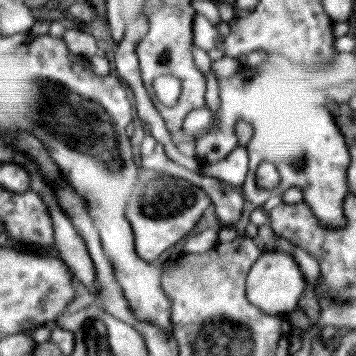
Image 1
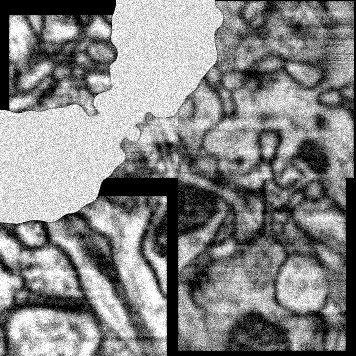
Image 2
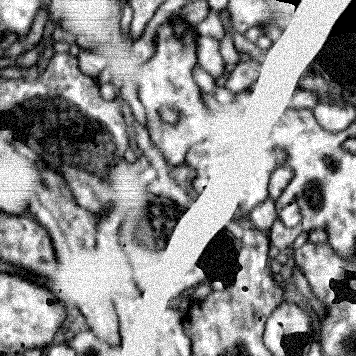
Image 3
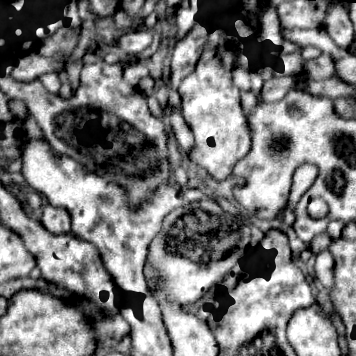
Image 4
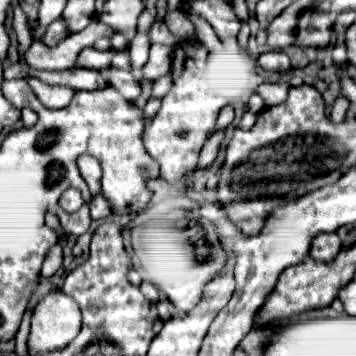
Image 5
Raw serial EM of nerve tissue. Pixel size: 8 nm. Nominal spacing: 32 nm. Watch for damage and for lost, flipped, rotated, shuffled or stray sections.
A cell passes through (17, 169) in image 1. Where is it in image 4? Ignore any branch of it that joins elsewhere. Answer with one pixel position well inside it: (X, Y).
(58, 221)

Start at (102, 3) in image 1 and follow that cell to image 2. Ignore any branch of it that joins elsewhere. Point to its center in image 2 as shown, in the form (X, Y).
(99, 30)

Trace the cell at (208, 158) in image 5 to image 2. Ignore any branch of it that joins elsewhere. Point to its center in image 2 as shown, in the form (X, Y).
(256, 342)

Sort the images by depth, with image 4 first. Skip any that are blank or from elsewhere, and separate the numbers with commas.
4, 5, 3, 2, 1

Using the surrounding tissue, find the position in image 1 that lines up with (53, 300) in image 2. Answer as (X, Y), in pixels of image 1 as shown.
(26, 250)

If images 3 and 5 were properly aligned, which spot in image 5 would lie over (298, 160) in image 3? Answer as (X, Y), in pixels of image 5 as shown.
(78, 145)

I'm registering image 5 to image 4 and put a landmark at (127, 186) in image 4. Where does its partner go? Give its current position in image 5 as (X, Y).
(262, 206)

